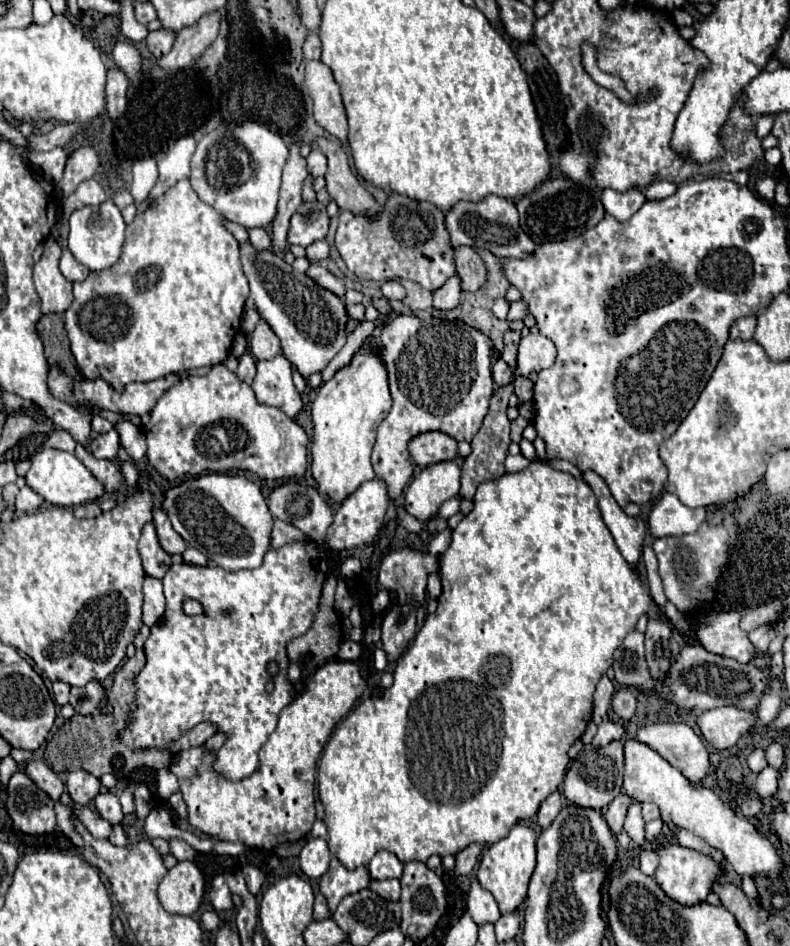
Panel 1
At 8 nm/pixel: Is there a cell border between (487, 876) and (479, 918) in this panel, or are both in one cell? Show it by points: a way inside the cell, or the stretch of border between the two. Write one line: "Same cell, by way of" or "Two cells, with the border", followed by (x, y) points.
Two cells, with the border (473, 877), (478, 879), (478, 882), (488, 892), (492, 893), (501, 914)

